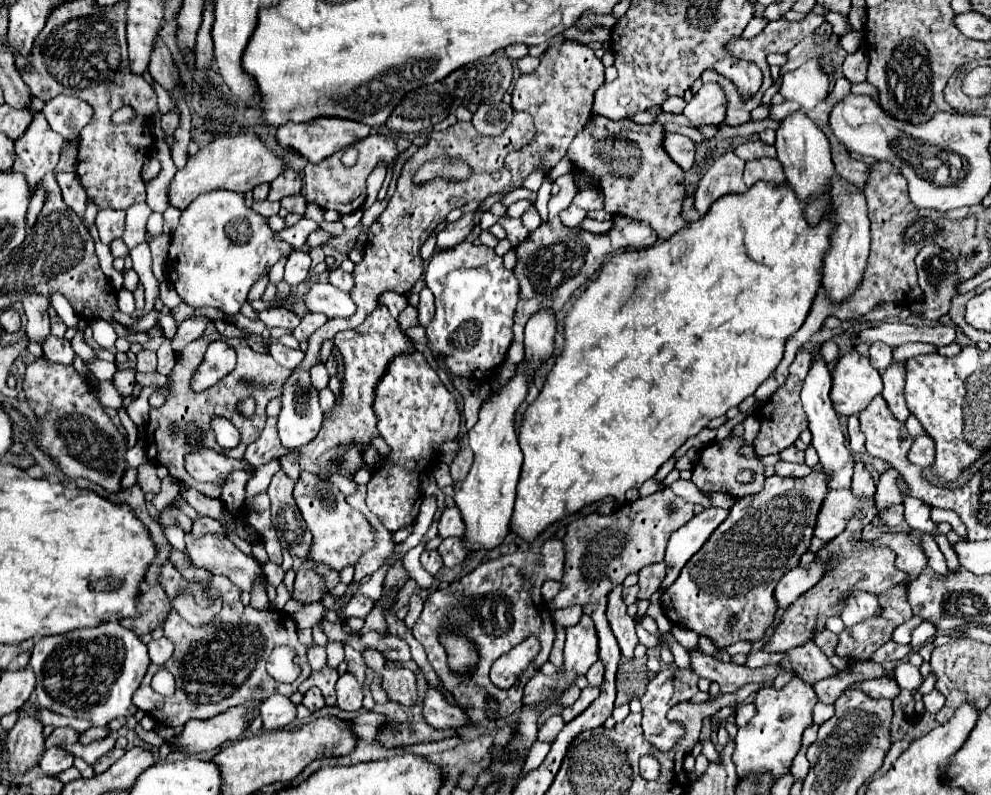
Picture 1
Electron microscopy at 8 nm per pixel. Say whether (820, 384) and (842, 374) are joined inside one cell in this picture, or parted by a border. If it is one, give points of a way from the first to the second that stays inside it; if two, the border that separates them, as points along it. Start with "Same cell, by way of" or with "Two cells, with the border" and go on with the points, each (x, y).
Two cells, with the border (832, 371), (832, 387), (830, 392), (830, 398), (833, 402), (833, 407), (835, 408), (835, 411), (838, 413), (838, 416)

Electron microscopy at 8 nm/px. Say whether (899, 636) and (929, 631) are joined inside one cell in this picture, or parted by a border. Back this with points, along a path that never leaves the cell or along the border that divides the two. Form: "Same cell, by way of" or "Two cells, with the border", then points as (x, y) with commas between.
Two cells, with the border (911, 644), (912, 632), (923, 621)

